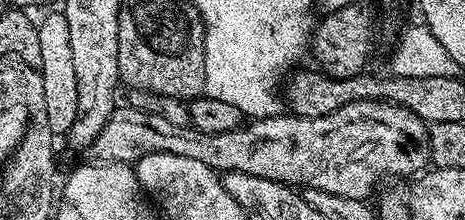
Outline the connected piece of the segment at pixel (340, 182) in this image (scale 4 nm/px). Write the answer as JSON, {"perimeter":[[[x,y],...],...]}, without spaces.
{"perimeter":[[[378,99],[343,105],[343,109],[327,113],[327,117],[304,119],[292,113],[282,113],[269,119],[255,119],[234,131],[214,135],[199,133],[199,129],[191,125],[173,125],[161,115],[152,115],[130,105],[119,105],[111,113],[107,125],[103,125],[99,137],[95,137],[91,148],[92,158],[103,163],[136,165],[151,153],[175,153],[175,157],[191,157],[191,161],[203,161],[203,165],[218,173],[251,173],[251,177],[267,177],[276,183],[287,183],[294,189],[310,187],[323,189],[323,193],[335,193],[335,197],[368,200],[369,194],[384,179],[393,179],[396,175],[413,177],[426,170],[430,162],[429,127],[415,113],[411,113],[411,109]]]}

